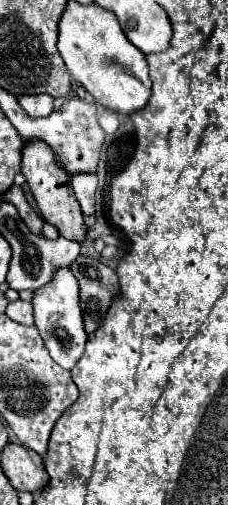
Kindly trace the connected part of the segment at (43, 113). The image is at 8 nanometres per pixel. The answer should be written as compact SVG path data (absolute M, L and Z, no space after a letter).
M19 95L17 101L27 111L29 117L47 117L53 111L51 95Z

